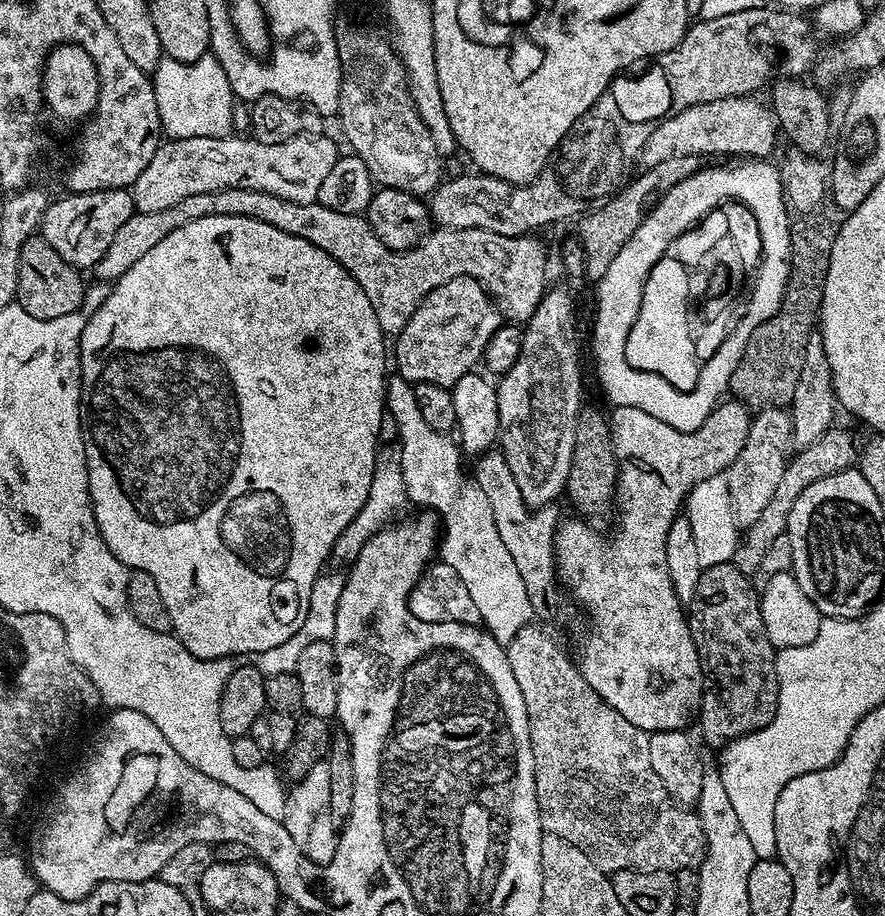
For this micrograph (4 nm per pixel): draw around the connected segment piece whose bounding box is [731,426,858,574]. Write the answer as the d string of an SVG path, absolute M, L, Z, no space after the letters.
M839 426L828 428L826 434L822 434L822 438L818 438L818 442L799 449L784 468L782 479L778 481L778 486L774 489L770 503L762 509L762 514L758 514L758 519L750 527L743 529L742 537L732 555L731 563L735 564L736 568L745 574L759 573L762 558L766 558L766 550L770 550L770 546L774 546L778 537L789 531L787 528L790 527L790 510L798 498L798 494L802 494L802 490L806 490L806 486L818 482L823 476L829 476L835 472L844 472L853 467L857 460L858 440L856 444L855 438L846 429L839 428Z

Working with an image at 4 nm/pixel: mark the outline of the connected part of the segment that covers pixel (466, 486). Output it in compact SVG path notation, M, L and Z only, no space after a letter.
M393 375L386 384L386 412L396 423L398 443L401 448L402 478L405 482L407 499L413 504L421 504L421 509L431 510L438 517L442 525L442 535L438 540L438 556L441 561L450 566L462 578L466 591L474 606L478 606L480 624L502 646L507 646L514 634L522 629L524 624L533 619L534 609L530 597L526 594L526 586L518 574L518 566L514 566L514 558L510 558L510 550L498 538L498 526L494 526L494 513L490 510L490 501L486 494L476 485L475 479L464 477L464 470L460 466L462 448L459 443L452 441L449 433L439 432L426 426L426 418L422 418L422 410L418 410L418 398L415 387L400 375Z

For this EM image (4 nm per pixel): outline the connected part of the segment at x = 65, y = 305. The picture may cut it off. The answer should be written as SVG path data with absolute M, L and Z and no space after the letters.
M37 234L26 238L20 247L15 303L21 304L26 314L34 314L34 318L43 320L79 313L80 303L84 300L84 280L80 276L83 275L66 263L62 254L58 254L58 250L54 250L54 246L50 246L43 236Z

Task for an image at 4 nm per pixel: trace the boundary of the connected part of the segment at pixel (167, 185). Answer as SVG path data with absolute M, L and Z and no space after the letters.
M327 135L299 136L281 144L263 144L251 138L245 140L232 140L233 138L182 138L174 140L165 139L160 148L150 158L150 166L138 174L138 178L130 185L132 206L136 212L157 212L166 210L166 206L174 206L174 202L182 202L182 198L190 198L190 194L210 194L214 190L227 188L245 188L246 190L260 190L278 198L286 198L290 202L303 204L317 203L318 186L326 174L334 166L338 158L336 144L327 140Z

